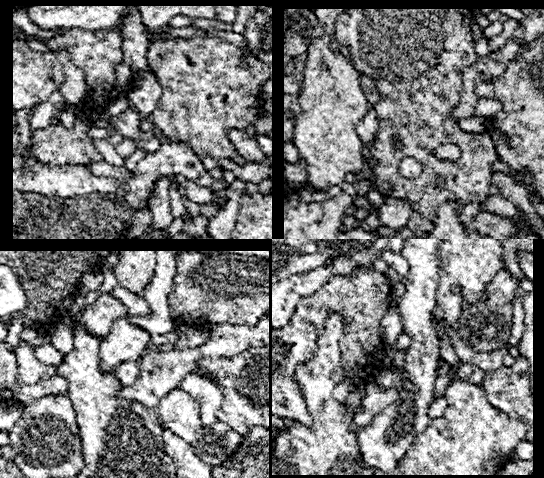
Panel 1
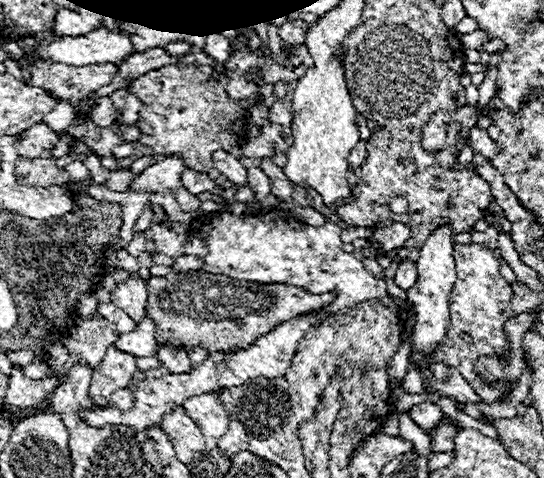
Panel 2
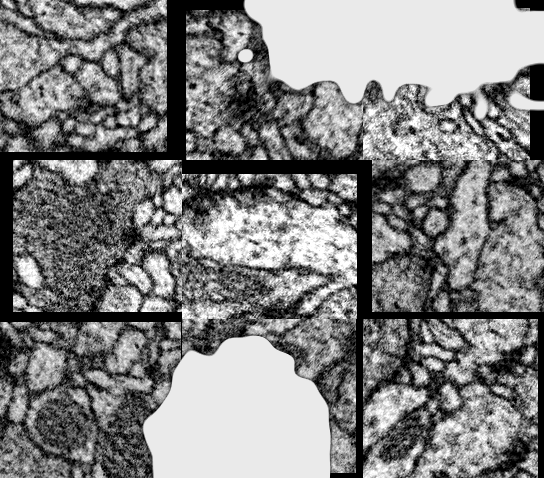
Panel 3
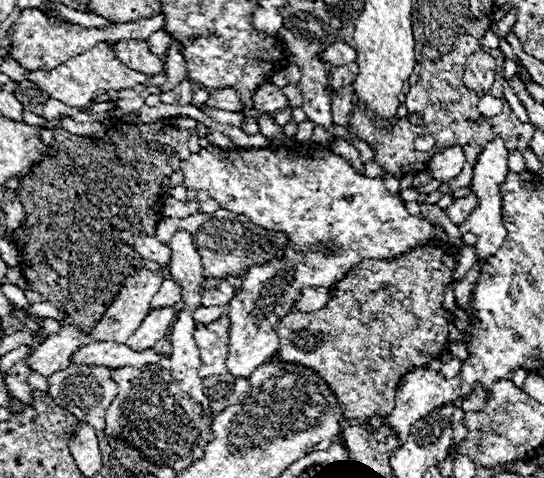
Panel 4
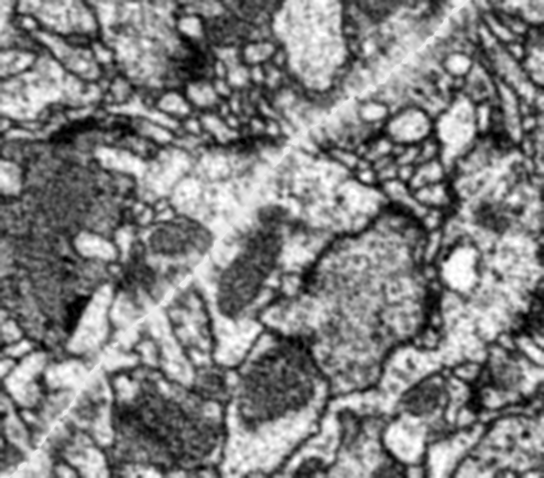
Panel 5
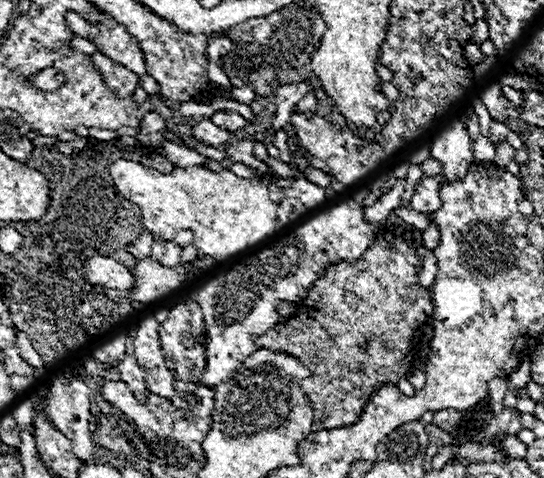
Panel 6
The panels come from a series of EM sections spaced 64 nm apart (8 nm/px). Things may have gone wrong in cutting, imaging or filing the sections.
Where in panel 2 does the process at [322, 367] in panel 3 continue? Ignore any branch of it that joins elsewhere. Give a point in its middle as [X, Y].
[267, 419]

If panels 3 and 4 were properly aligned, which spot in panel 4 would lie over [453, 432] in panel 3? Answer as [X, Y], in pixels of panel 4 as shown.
[477, 425]

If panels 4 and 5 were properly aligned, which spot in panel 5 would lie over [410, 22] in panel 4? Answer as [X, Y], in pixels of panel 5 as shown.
[339, 7]

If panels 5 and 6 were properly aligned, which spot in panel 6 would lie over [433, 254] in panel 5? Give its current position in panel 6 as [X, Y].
[428, 287]

